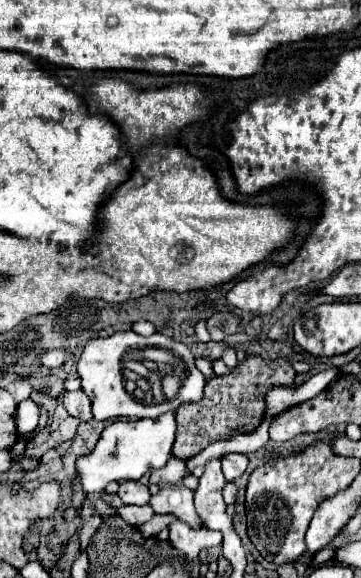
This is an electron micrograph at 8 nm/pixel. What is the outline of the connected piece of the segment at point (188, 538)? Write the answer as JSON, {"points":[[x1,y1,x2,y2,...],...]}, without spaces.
{"points":[[174,519,168,525,168,531,170,531,170,543,180,553,186,553,188,561,194,561,198,557,198,553,200,553,202,547,208,547,210,543,220,543,222,541,220,531,210,531,210,529,194,531,192,527,188,527,180,519]]}

